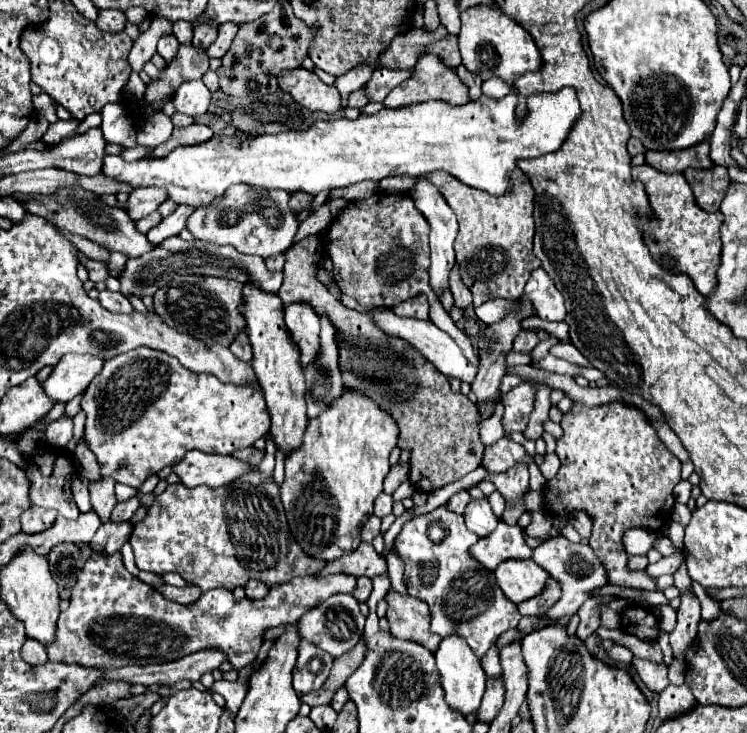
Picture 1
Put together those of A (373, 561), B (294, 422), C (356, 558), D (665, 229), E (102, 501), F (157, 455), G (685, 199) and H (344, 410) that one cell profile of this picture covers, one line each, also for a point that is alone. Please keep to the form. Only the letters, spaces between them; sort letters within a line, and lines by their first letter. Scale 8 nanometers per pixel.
A C
B
D G
E
F
H

